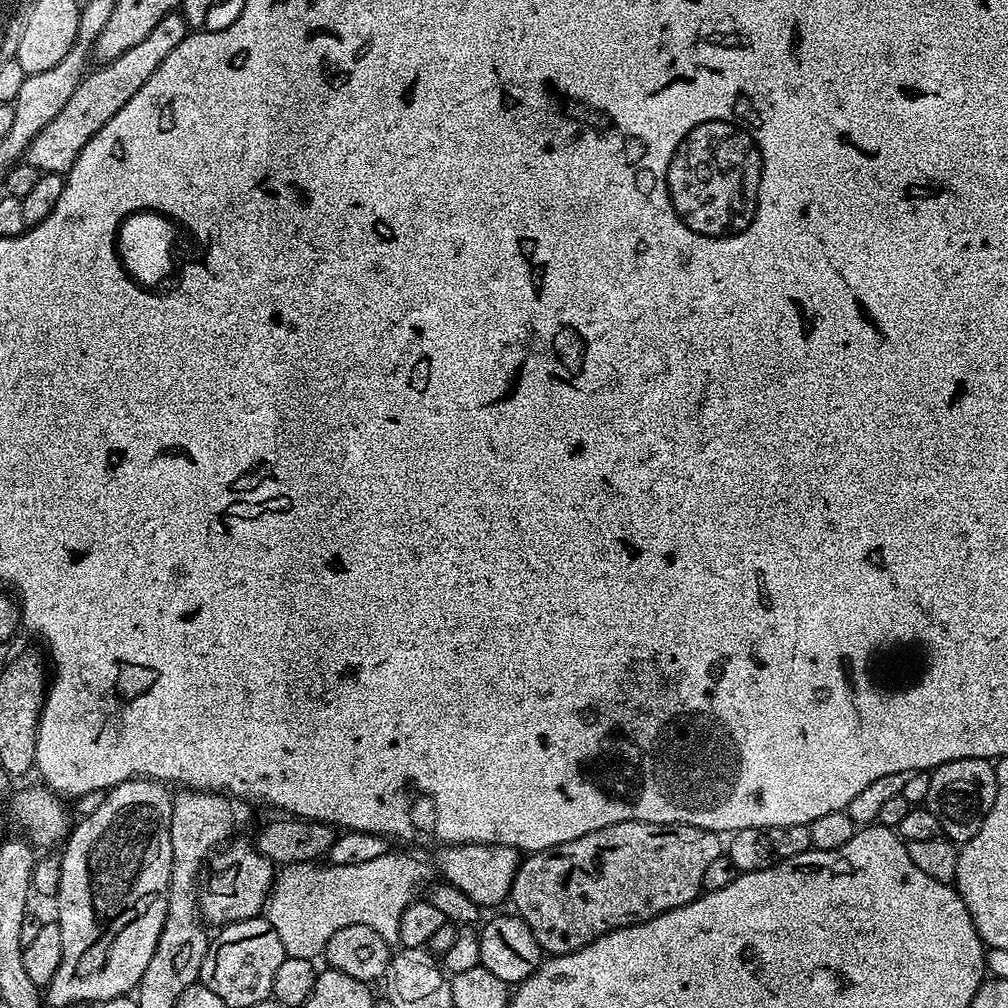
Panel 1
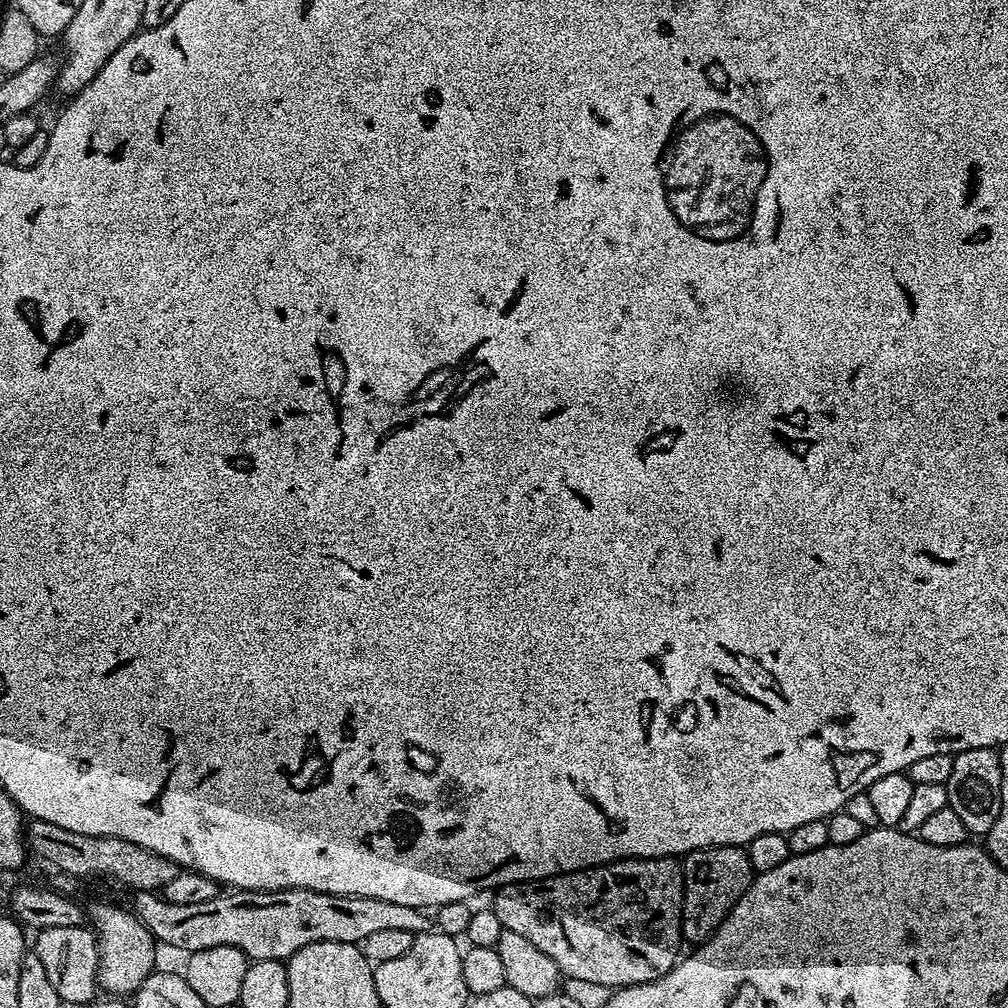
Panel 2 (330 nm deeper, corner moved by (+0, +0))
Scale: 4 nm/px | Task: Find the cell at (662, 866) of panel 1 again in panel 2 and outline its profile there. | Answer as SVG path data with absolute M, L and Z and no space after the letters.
M670 856L614 860L611 864L584 868L581 872L565 872L563 876L506 884L495 896L494 907L504 929L534 942L546 958L554 958L558 970L567 979L598 982L611 990L629 988L632 984L662 978L678 963L681 955L684 865Z

